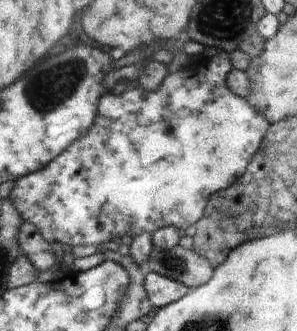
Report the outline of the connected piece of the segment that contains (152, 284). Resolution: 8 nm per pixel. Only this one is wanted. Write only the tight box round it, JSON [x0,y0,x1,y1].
[144,272,190,310]

